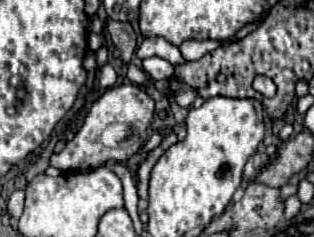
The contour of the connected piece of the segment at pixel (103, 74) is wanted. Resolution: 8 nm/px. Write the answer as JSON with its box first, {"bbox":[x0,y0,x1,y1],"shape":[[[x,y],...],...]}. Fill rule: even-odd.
{"bbox":[99,63,117,89],"shape":[[[109,63],[99,69],[99,83],[101,83],[103,89],[113,87],[115,85],[115,79],[117,79],[117,75],[115,75],[115,71],[113,71],[113,67]]]}

